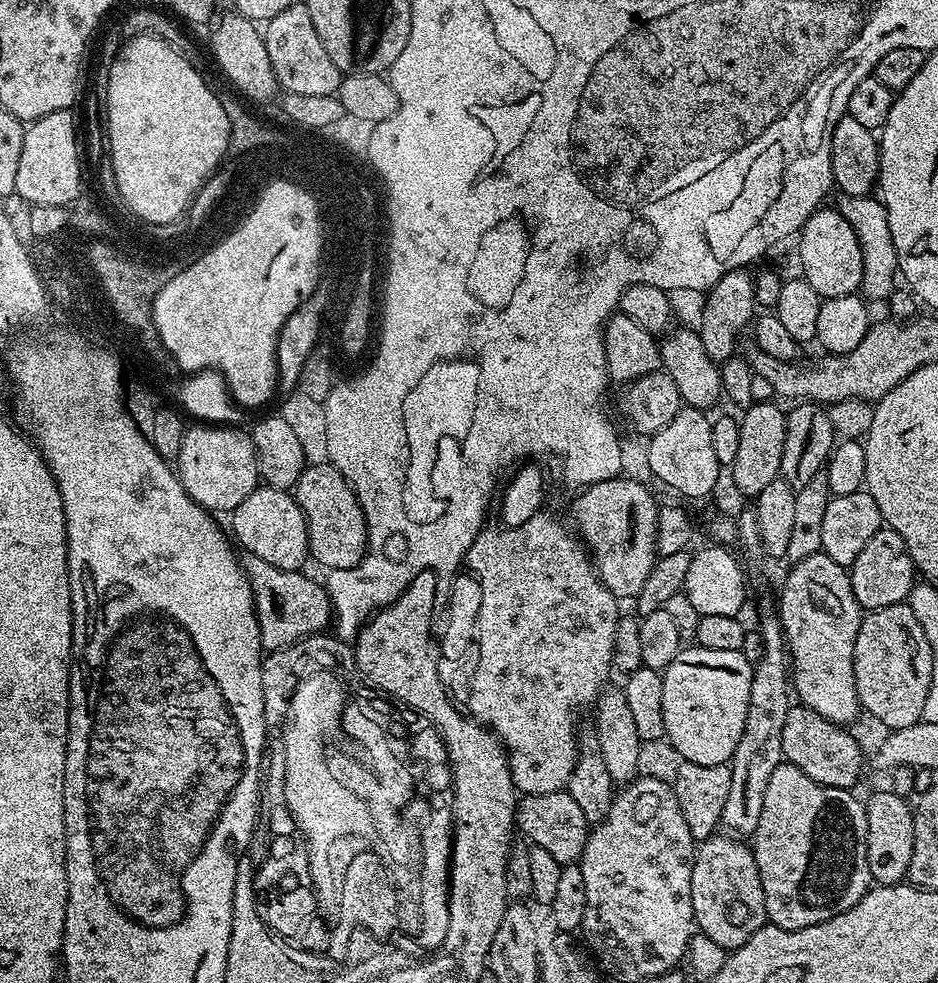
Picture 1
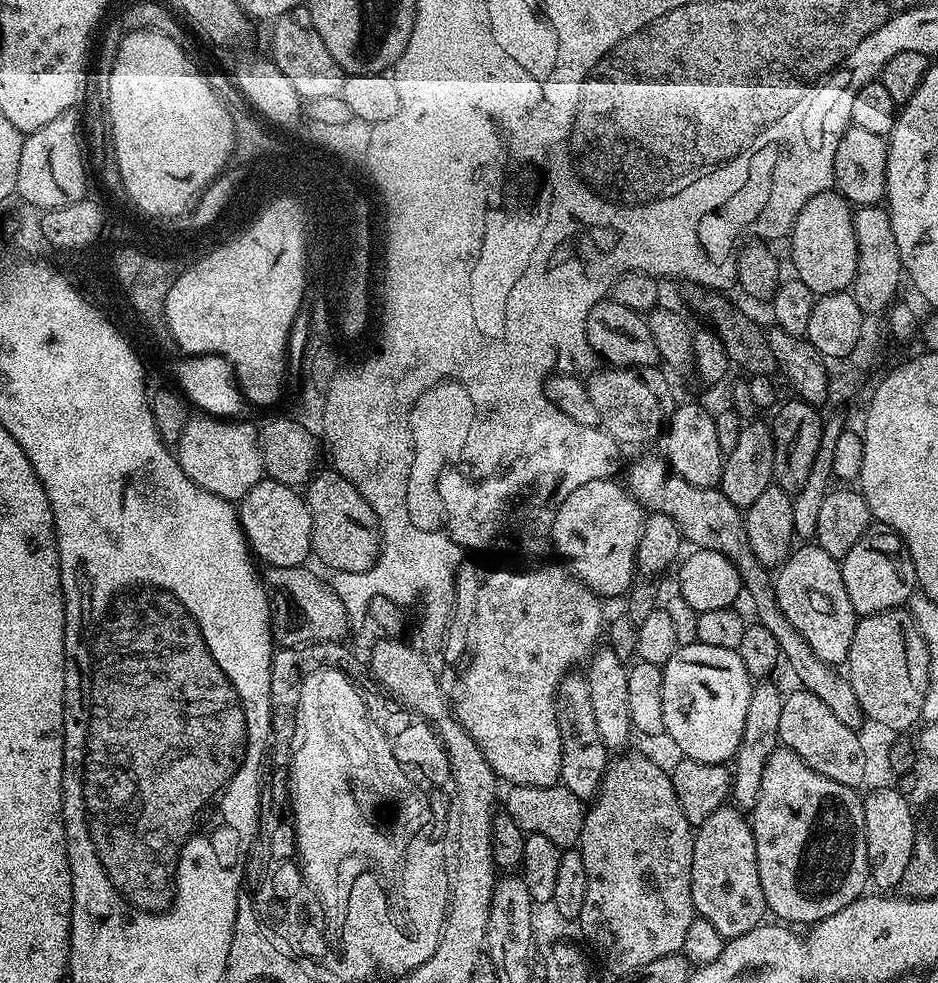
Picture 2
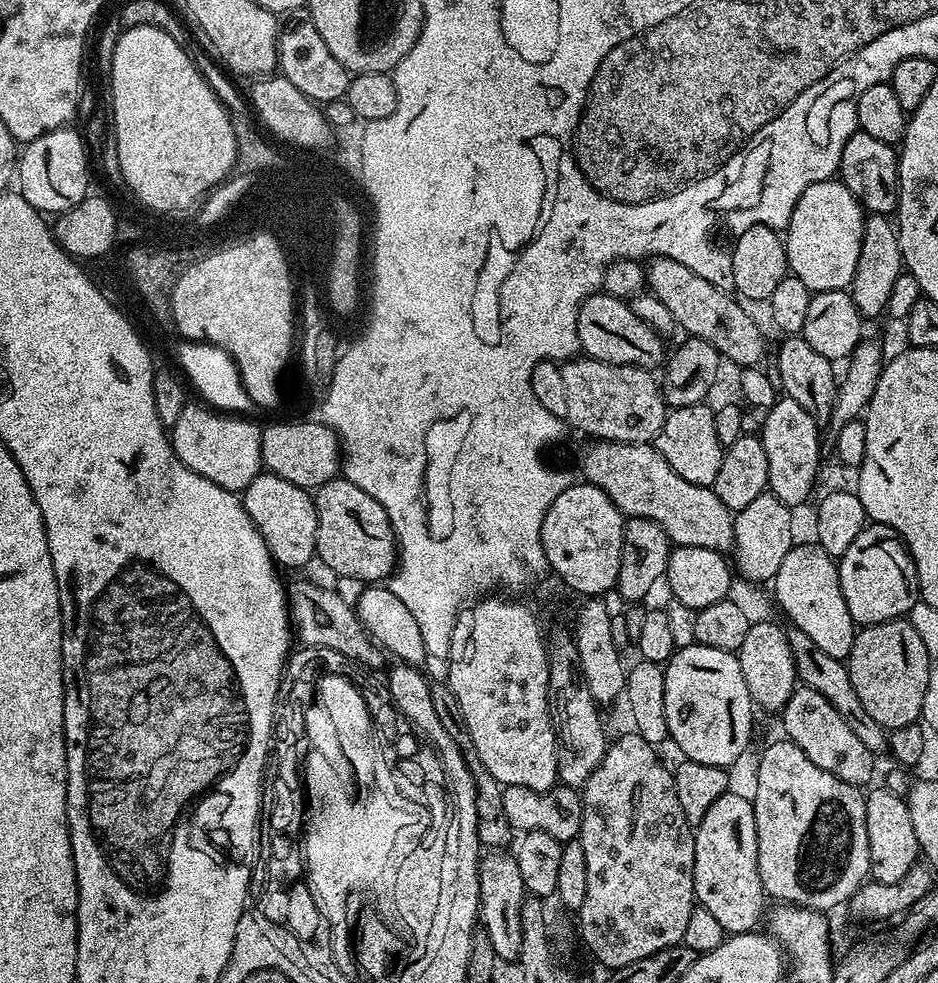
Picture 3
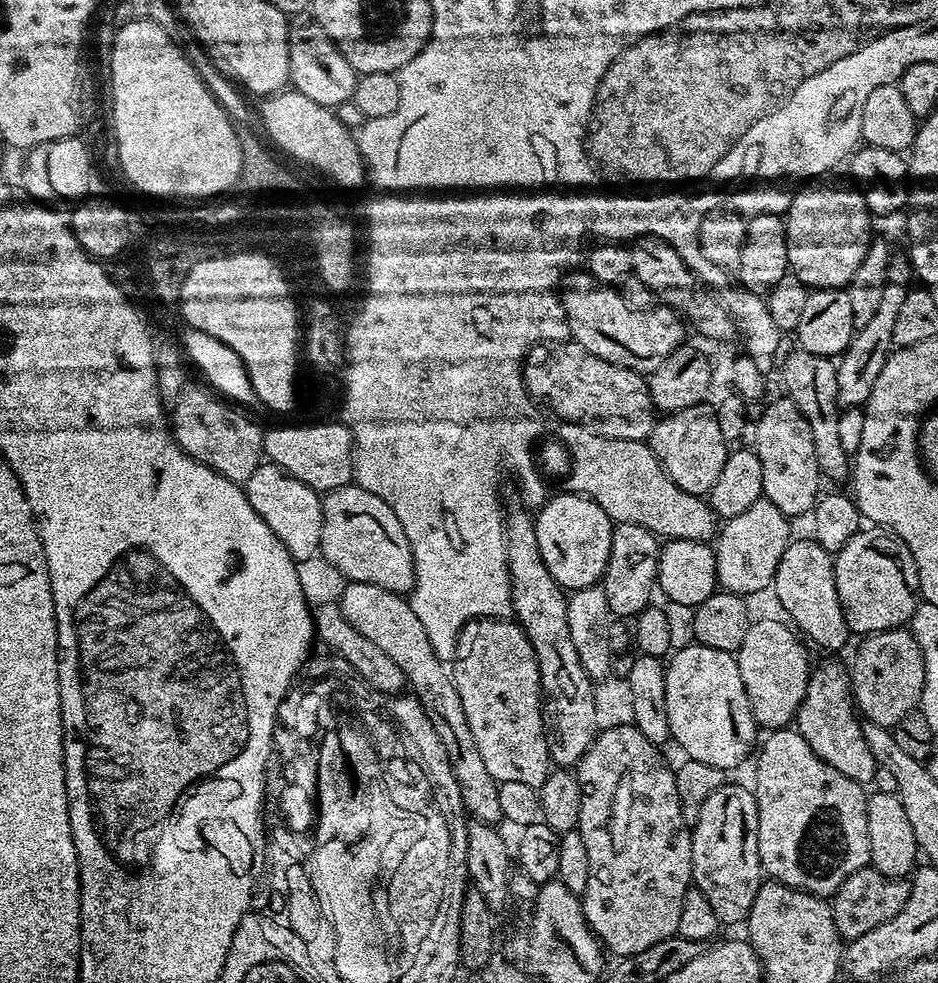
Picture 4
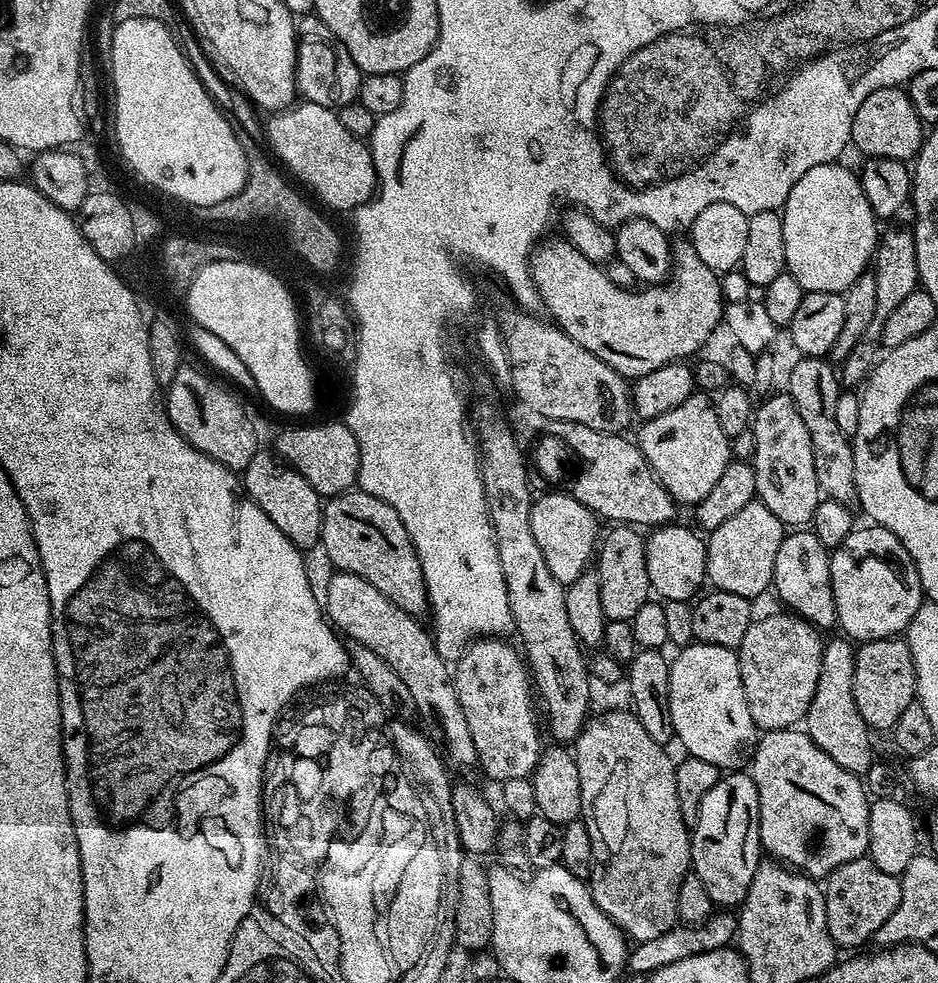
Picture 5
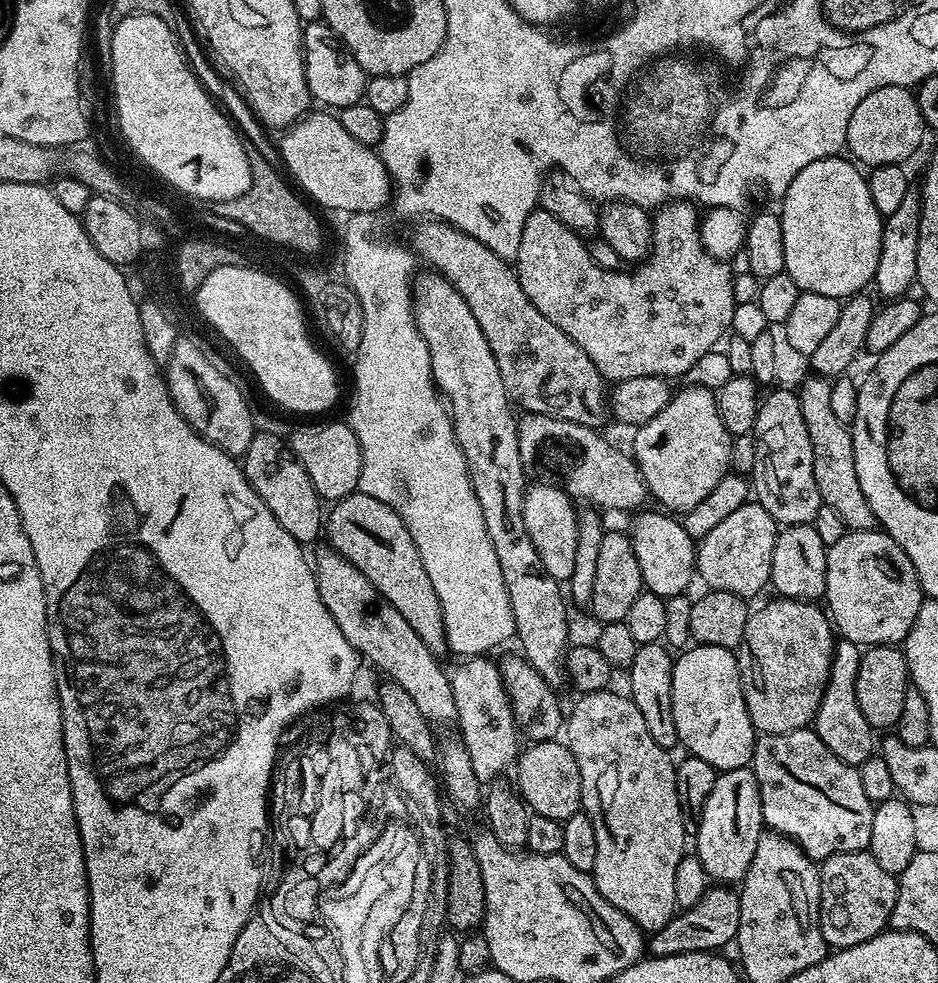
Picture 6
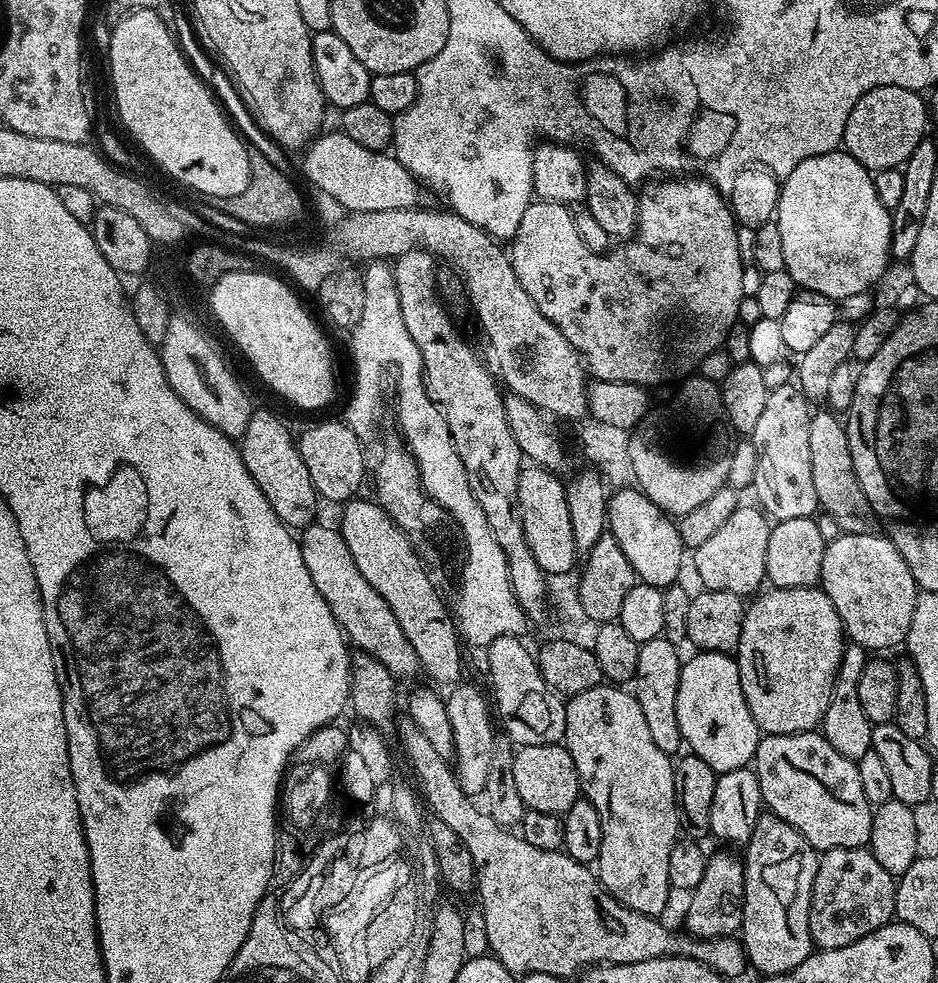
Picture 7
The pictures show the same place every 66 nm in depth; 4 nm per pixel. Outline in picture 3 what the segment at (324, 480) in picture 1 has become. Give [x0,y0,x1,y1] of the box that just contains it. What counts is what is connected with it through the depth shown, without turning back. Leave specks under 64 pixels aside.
[315,478,398,582]

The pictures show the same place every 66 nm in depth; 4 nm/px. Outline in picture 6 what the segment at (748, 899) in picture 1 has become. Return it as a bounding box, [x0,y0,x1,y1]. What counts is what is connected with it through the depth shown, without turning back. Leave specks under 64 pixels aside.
[694,767,766,886]

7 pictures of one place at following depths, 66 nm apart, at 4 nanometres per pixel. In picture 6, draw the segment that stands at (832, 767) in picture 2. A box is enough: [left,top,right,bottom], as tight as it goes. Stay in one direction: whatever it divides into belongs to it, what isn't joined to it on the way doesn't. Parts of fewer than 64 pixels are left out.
[814,638,874,766]

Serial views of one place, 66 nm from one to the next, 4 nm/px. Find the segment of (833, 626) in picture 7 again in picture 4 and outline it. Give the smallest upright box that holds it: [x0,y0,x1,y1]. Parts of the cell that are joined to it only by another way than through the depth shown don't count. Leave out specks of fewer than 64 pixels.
[734,621,810,729]

